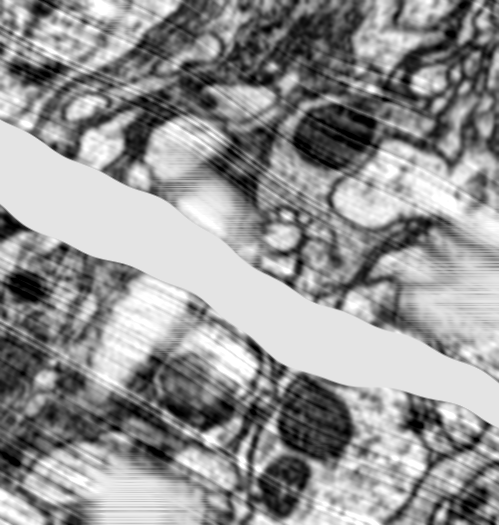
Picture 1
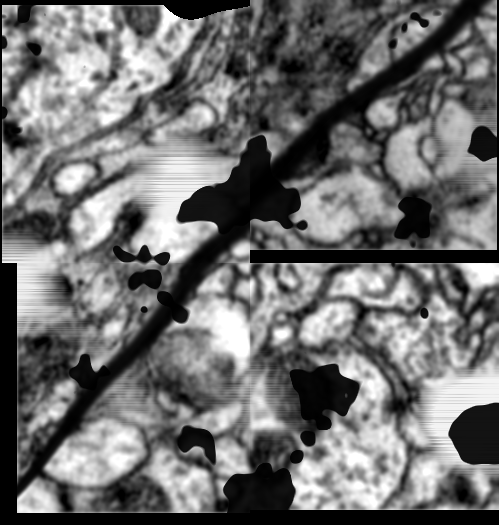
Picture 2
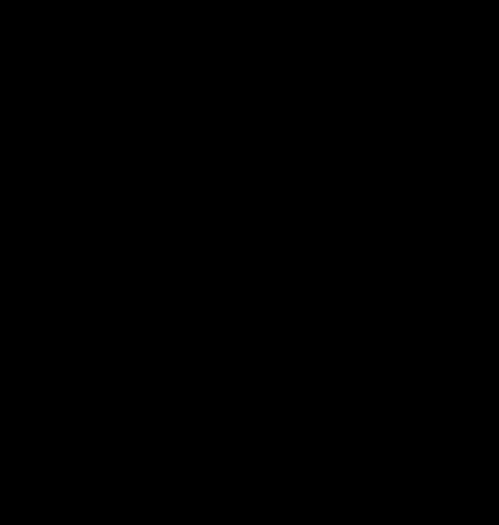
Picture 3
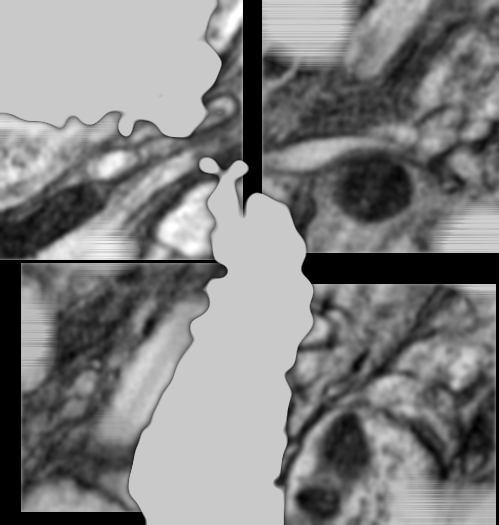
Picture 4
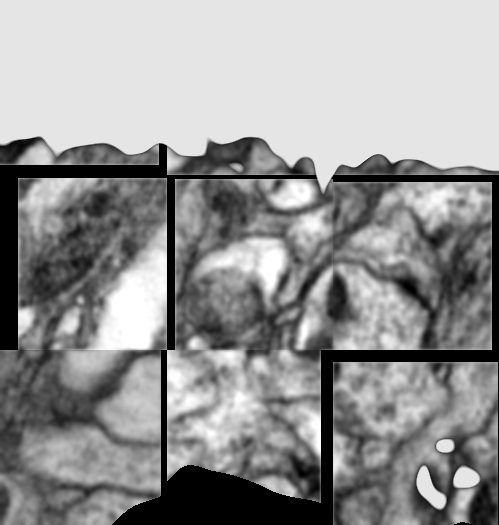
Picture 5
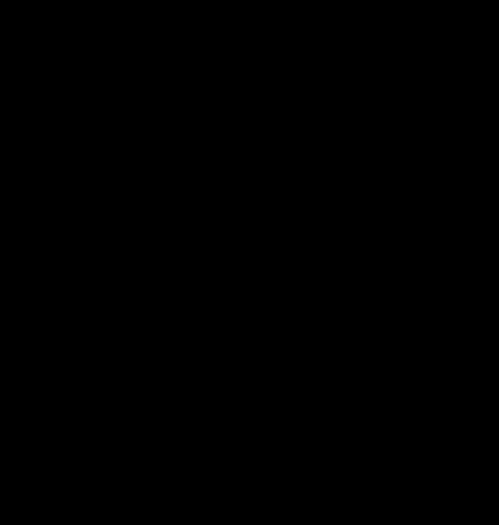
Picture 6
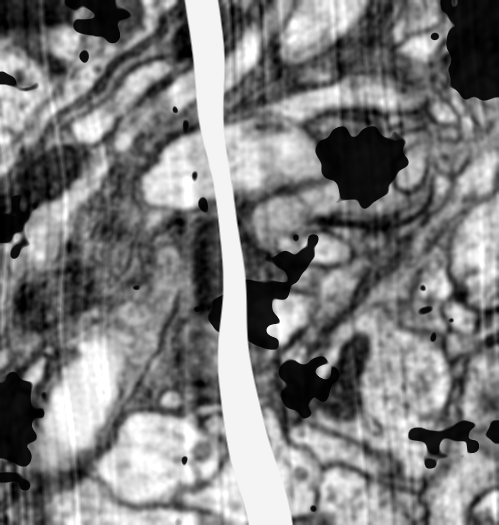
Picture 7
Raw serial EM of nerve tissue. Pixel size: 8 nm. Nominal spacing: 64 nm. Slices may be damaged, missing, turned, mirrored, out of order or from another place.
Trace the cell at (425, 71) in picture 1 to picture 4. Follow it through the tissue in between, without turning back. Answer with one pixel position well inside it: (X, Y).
(469, 165)

